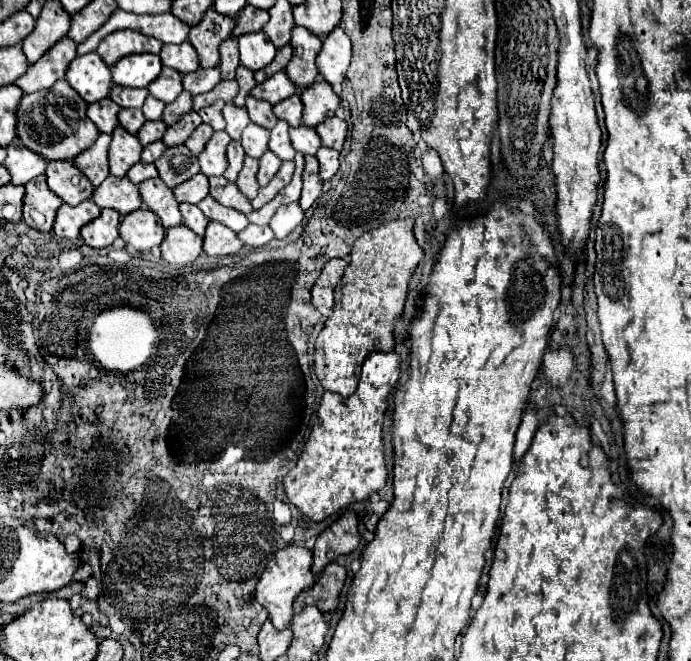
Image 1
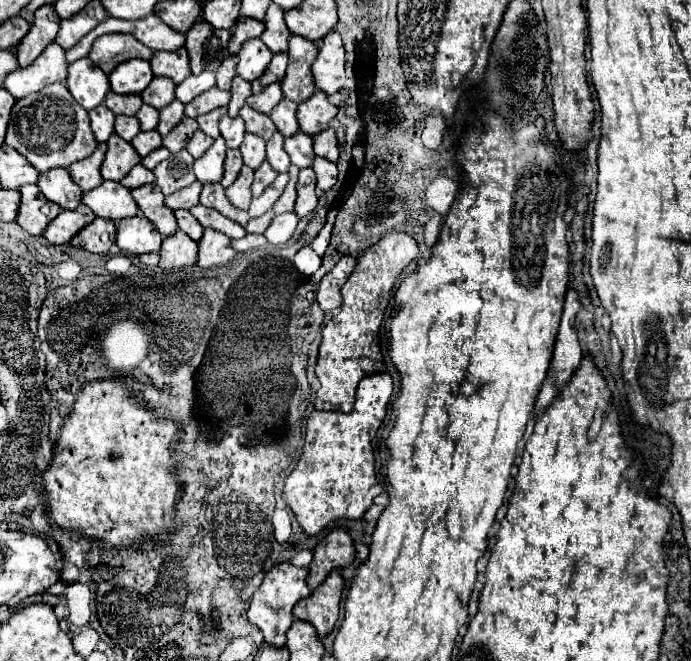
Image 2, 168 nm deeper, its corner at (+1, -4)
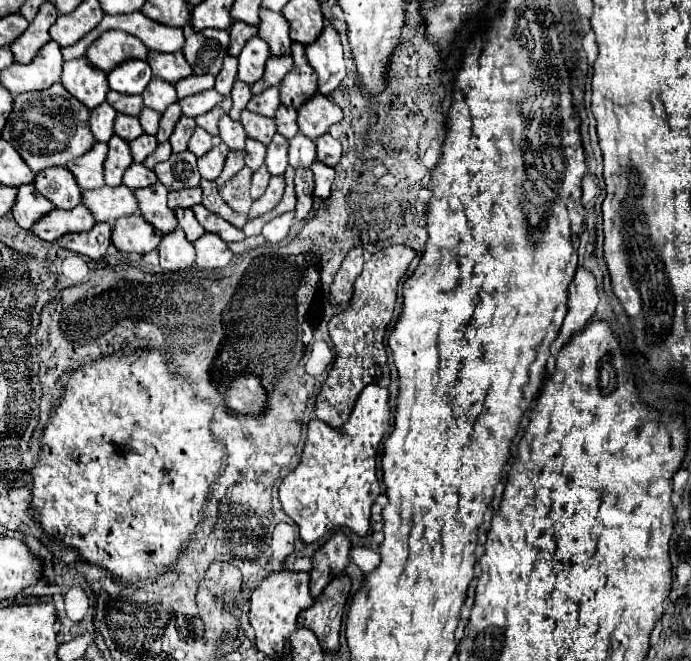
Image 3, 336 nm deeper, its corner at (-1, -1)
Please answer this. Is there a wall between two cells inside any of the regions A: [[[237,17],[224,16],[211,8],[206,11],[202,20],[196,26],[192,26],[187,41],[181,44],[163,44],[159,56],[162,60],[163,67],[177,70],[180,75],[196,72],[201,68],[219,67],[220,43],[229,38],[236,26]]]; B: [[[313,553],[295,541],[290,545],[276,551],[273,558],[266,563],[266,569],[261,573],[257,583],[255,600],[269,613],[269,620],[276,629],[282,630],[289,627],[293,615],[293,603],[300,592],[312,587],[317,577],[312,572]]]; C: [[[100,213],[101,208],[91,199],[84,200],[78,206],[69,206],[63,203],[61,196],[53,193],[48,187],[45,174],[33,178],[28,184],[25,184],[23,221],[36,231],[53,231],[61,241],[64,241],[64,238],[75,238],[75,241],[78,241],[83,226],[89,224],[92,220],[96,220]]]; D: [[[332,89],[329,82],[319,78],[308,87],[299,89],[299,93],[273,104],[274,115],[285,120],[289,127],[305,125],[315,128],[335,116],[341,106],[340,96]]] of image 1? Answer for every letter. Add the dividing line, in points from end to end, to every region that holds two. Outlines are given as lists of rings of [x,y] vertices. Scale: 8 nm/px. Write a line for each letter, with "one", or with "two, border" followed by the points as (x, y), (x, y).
A: two, border (187, 40), (197, 53), (201, 66)
B: one
C: two, border (63, 203), (56, 211), (51, 227), (52, 230)
D: two, border (299, 93), (302, 105), (301, 122), (303, 124)

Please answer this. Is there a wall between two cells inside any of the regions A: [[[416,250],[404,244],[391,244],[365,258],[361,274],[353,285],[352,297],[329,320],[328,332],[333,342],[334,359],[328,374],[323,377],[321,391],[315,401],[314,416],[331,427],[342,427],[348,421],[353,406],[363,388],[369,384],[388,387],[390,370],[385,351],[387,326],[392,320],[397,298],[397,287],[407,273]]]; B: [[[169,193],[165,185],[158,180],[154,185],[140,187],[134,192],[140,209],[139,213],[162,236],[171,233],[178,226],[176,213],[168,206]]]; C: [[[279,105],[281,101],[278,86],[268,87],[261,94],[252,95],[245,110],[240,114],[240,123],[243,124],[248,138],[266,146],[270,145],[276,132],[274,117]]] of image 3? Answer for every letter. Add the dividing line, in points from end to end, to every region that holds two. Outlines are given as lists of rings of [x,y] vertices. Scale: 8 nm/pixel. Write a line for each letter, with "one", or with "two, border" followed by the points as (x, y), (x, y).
A: one
B: one
C: two, border (245, 108), (259, 113), (273, 118)

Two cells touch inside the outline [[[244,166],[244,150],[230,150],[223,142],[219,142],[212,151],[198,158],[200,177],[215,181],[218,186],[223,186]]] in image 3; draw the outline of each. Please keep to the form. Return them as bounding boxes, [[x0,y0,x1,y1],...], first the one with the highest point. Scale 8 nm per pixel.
[[198,142,229,181],[215,150,244,186]]

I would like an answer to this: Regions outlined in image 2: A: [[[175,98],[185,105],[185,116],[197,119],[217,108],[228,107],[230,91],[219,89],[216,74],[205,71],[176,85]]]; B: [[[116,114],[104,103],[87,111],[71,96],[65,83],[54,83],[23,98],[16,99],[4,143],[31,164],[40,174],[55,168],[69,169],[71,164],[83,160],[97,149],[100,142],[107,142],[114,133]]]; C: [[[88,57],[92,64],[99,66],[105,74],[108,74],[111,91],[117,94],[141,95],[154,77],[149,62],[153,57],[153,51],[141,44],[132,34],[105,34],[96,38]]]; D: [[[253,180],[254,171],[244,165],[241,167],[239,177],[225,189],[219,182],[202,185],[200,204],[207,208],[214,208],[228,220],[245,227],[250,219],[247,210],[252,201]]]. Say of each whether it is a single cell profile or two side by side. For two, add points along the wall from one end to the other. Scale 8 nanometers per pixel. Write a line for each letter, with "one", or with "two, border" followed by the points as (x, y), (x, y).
A: two, border (216, 85), (199, 93), (184, 104)
B: two, border (88, 111), (89, 125), (94, 138), (98, 142)
C: two, border (148, 61), (139, 57), (127, 59), (119, 63), (110, 74)
D: two, border (225, 189), (224, 195), (235, 206), (246, 211)

